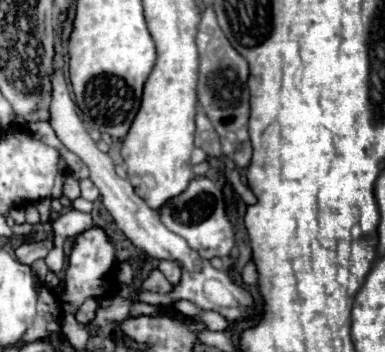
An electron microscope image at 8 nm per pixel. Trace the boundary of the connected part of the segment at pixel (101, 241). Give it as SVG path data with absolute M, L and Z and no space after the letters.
M92 228L76 236L74 248L70 252L70 264L66 272L62 274L64 280L64 294L62 294L62 308L66 312L76 312L80 306L80 296L106 296L112 292L110 284L110 272L116 262L116 252L114 246L110 244L108 236L104 234L102 228Z

